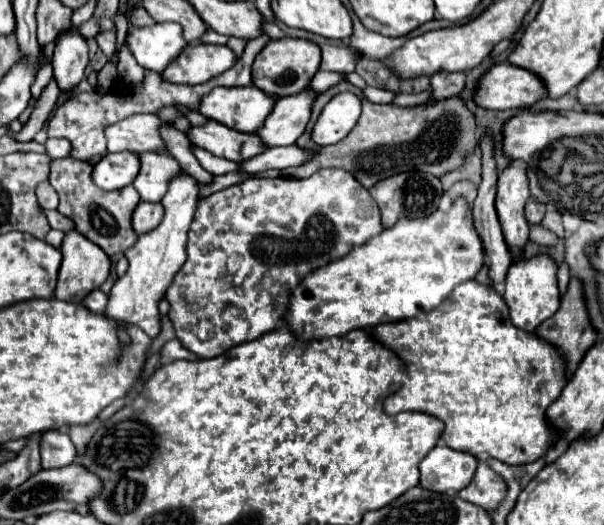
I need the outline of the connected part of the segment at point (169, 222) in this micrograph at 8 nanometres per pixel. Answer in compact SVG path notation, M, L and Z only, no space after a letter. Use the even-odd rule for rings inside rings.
M180 169L178 177L170 181L168 191L160 201L164 207L164 217L160 225L154 231L138 237L138 241L126 251L126 259L130 263L128 271L120 279L116 279L116 283L112 285L110 301L104 309L104 315L116 323L118 339L122 341L122 345L130 343L130 337L126 333L128 325L140 327L152 339L160 333L158 303L160 299L164 299L166 289L172 285L174 275L180 271L180 267L186 261L188 229L190 229L190 223L198 205L198 193L200 193L198 181L192 175L188 175L184 169Z

